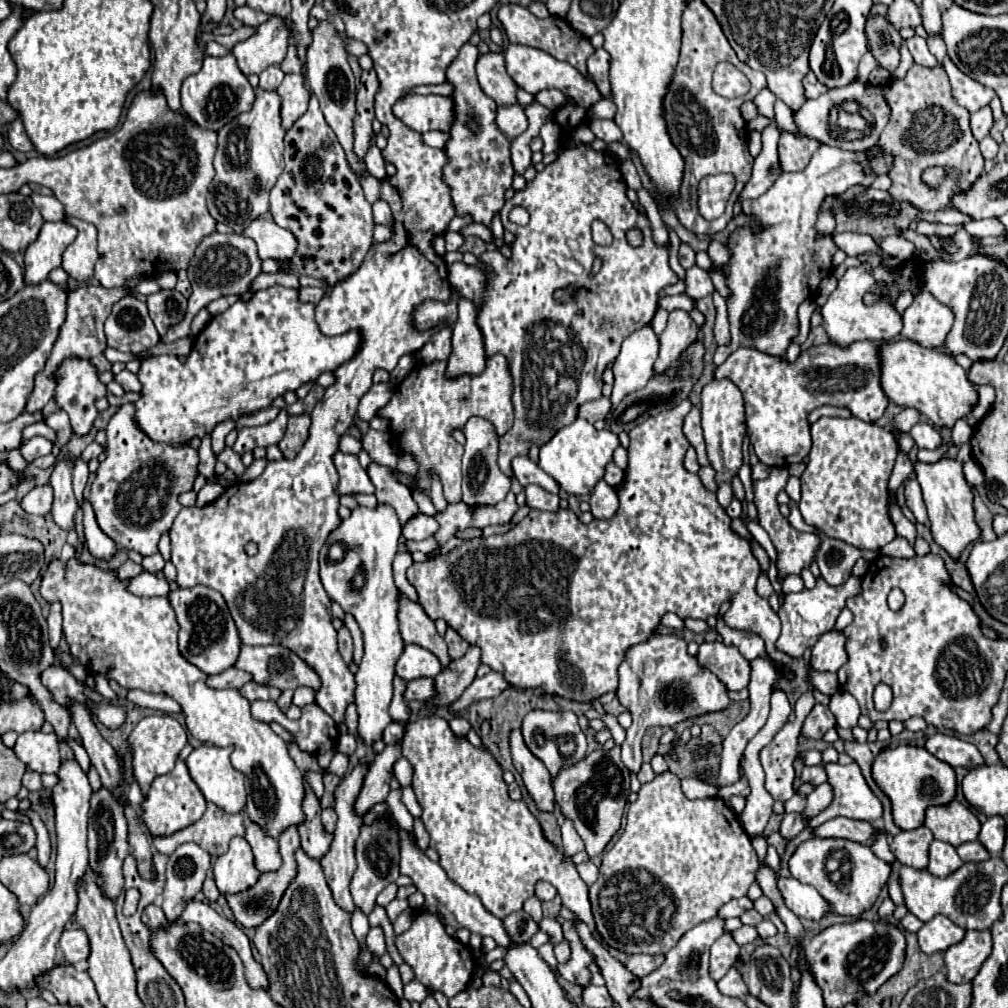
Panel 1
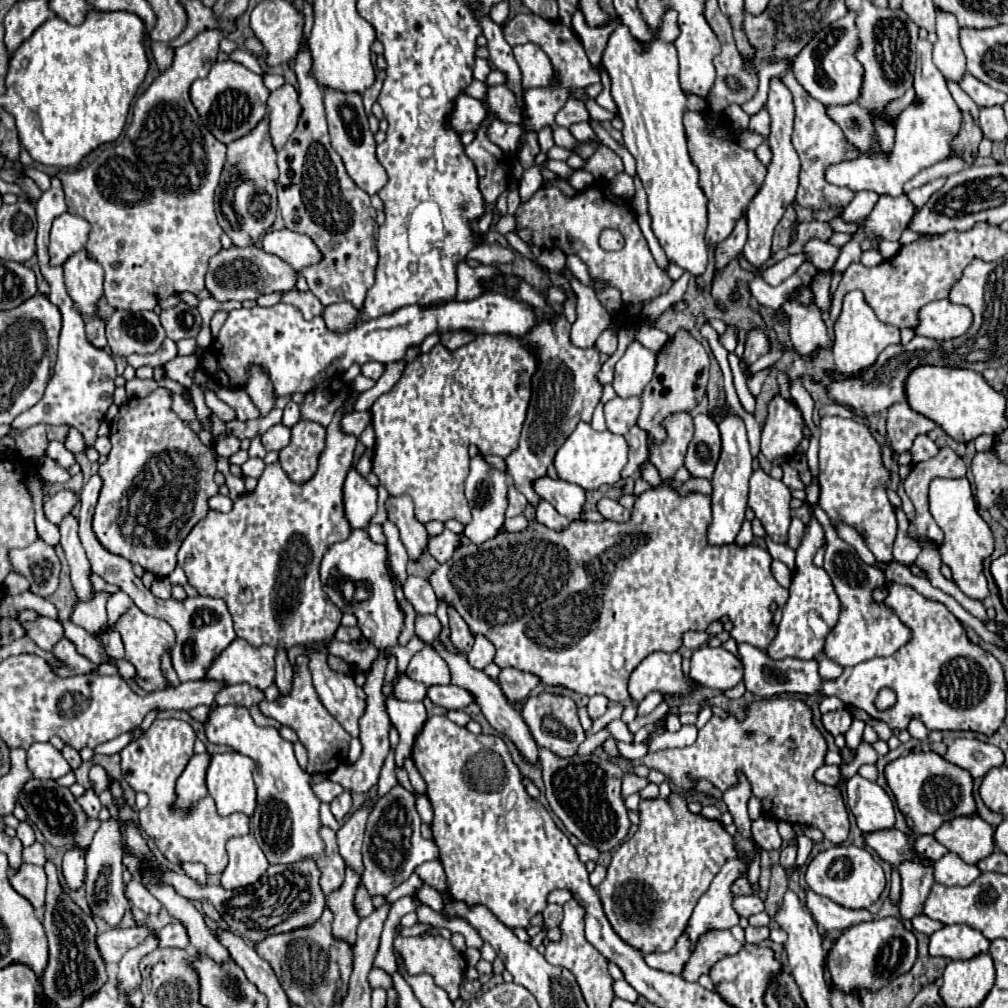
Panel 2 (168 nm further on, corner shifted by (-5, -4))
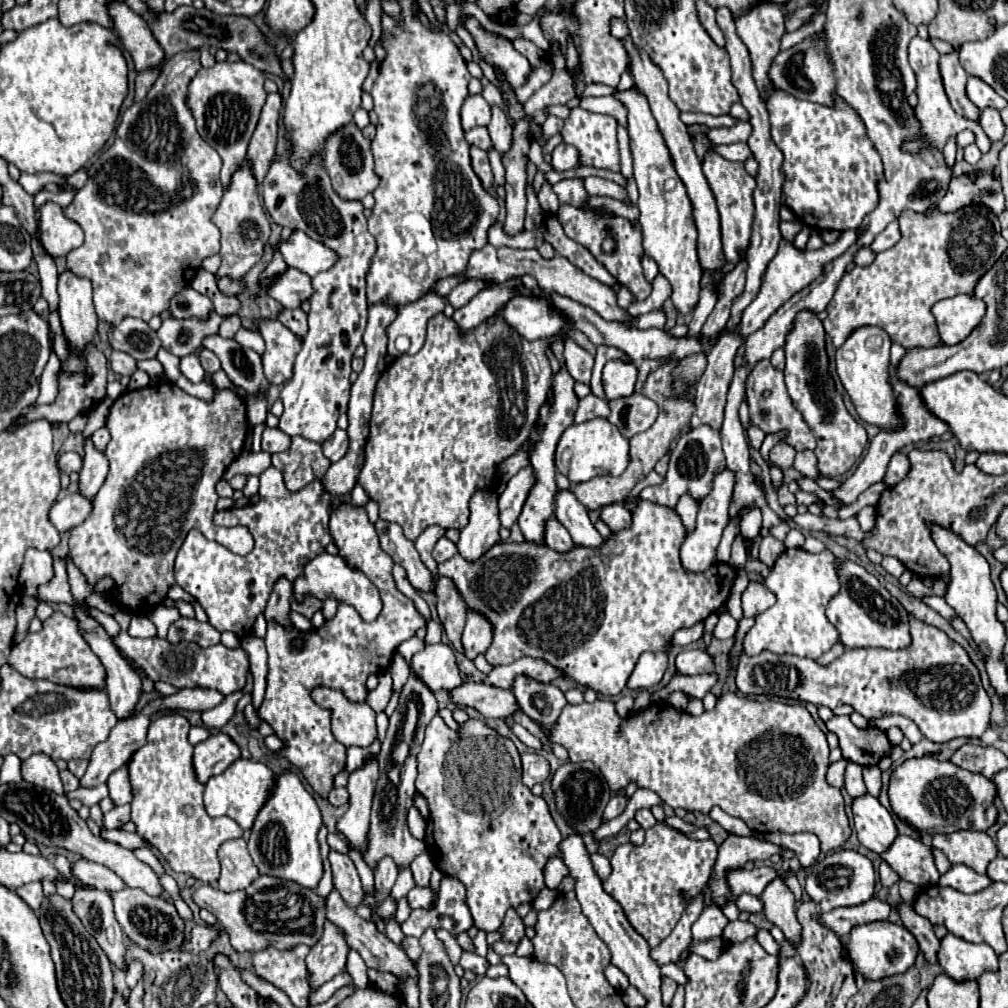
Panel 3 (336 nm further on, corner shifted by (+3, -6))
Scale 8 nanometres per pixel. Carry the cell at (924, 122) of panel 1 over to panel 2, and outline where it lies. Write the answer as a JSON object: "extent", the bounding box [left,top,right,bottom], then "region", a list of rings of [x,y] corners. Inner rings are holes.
{"extent":[950,112,982,166],"region":[[[962,112],[962,130],[958,130],[958,138],[954,138],[954,150],[950,150],[950,158],[958,156],[968,166],[974,164],[978,154],[978,144],[982,140],[982,132],[972,118],[970,112]]]}

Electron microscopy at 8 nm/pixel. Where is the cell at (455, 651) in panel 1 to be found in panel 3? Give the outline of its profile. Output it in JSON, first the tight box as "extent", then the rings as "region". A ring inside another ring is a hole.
{"extent":[436,576,466,652],"region":[[[440,576],[436,582],[436,598],[438,598],[438,616],[448,640],[458,652],[464,652],[460,638],[466,622],[466,602],[462,600],[458,588],[454,588],[454,580]]]}

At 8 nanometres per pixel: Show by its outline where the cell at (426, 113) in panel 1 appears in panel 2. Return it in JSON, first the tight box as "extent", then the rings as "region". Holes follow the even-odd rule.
{"extent":[448,94,486,132],"region":[[[460,94],[456,100],[454,100],[454,106],[452,106],[452,112],[448,116],[448,128],[454,130],[454,132],[474,132],[480,122],[484,120],[486,116],[486,110],[482,108],[480,100],[472,98],[472,96],[466,96],[466,94]]]}

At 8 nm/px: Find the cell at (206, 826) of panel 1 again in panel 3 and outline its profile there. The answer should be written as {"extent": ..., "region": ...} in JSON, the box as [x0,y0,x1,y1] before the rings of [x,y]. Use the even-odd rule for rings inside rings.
{"extent":[128,712,244,882],"region":[[[178,712],[158,716],[148,728],[148,742],[128,762],[132,784],[132,822],[172,866],[174,872],[186,872],[200,882],[216,882],[220,876],[218,848],[222,842],[242,838],[244,830],[228,816],[212,818],[204,810],[204,784],[194,776],[192,752],[188,742],[190,722]]]}

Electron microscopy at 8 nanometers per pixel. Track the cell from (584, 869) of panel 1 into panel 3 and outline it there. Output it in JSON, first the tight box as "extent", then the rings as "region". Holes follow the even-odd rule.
{"extent":[590,854,612,880],"region":[[[592,854],[590,858],[592,858],[592,864],[594,864],[594,870],[596,870],[598,878],[600,880],[606,880],[610,876],[610,872],[612,872],[610,860],[606,856],[602,856],[602,854]]]}

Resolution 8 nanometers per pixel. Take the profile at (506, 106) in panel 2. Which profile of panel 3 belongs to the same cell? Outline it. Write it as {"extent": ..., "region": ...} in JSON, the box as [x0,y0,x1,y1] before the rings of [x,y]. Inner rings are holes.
{"extent":[488,106,512,154],"region":[[[492,106],[492,120],[488,124],[488,132],[490,132],[494,148],[500,154],[510,152],[510,148],[512,148],[512,128],[506,122],[506,116],[498,106]]]}

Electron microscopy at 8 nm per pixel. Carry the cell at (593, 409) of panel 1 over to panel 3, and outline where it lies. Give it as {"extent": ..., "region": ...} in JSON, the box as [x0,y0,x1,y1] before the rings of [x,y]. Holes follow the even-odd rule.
{"extent":[608,394,658,438],"region":[[[642,394],[610,400],[610,410],[612,412],[608,416],[608,422],[618,426],[620,432],[628,438],[648,430],[658,416],[658,406],[654,404],[654,400]]]}

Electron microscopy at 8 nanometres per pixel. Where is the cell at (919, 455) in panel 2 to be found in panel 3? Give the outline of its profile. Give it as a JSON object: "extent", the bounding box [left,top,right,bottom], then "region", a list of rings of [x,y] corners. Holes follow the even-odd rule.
{"extent":[882,452,910,486],"region":[[[896,452],[888,464],[888,472],[886,476],[882,478],[882,482],[886,486],[894,486],[898,484],[900,480],[906,478],[906,472],[910,470],[910,462],[908,462],[908,456],[904,452]]]}

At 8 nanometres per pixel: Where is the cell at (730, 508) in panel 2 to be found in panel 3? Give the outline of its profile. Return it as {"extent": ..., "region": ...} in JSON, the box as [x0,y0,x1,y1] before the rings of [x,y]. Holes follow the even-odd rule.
{"extent":[680,470,734,572],"region":[[[724,470],[714,478],[714,490],[710,492],[710,496],[706,496],[700,502],[700,510],[698,510],[698,520],[696,520],[696,530],[684,540],[682,548],[680,548],[680,560],[682,560],[682,568],[686,568],[688,572],[704,572],[708,570],[712,564],[716,564],[716,548],[718,542],[722,538],[722,532],[728,524],[728,506],[730,506],[730,498],[732,498],[732,490],[734,490],[734,472]]]}

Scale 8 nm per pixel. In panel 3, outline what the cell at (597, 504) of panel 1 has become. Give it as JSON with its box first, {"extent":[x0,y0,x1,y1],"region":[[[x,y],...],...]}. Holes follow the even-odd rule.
{"extent":[600,504,632,532],"region":[[[610,504],[610,506],[602,508],[600,516],[612,528],[612,532],[620,532],[624,528],[630,528],[630,524],[632,524],[632,514],[622,504]]]}

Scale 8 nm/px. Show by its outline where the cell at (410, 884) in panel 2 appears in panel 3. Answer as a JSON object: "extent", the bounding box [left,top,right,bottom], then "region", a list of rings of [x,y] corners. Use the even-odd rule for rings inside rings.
{"extent":[410,852,434,886],"region":[[[422,852],[420,856],[414,858],[414,862],[410,864],[412,868],[412,874],[414,874],[414,880],[418,886],[428,886],[430,882],[430,872],[434,870],[434,862],[430,860],[430,854],[428,852]]]}

